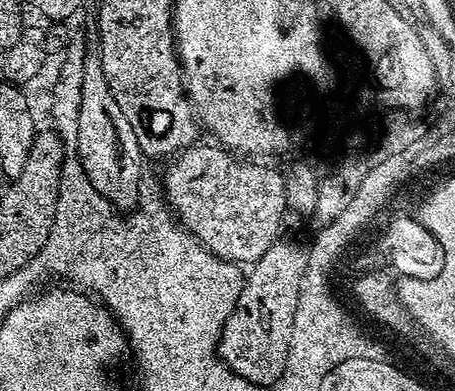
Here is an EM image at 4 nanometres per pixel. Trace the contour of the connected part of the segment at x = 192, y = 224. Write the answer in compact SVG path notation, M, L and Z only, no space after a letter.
M198 142L189 148L183 148L176 153L168 161L169 164L165 168L165 192L167 203L173 209L178 220L185 225L188 232L193 232L199 238L203 246L207 246L207 250L211 250L211 254L215 254L221 260L229 260L232 264L238 266L252 266L257 263L259 258L263 258L263 254L267 254L267 250L273 245L276 240L282 235L281 226L283 224L283 216L287 214L287 200L286 200L286 175L280 172L277 168L268 168L268 163L254 162L249 158L242 158L240 155L234 154L232 151L226 150L224 147L216 146L212 148L209 144Z

